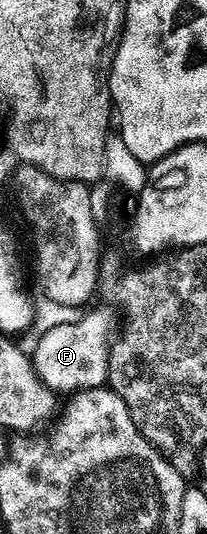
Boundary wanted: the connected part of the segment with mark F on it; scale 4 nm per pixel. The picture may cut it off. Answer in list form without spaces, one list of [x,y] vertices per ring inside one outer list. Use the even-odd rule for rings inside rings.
[[[86,311],[79,322],[74,324],[64,324],[54,328],[44,329],[40,333],[33,352],[31,348],[31,359],[33,369],[37,372],[37,377],[46,384],[55,394],[72,394],[83,388],[100,388],[109,379],[109,345],[110,338],[109,324],[105,321],[105,316],[101,312]]]

